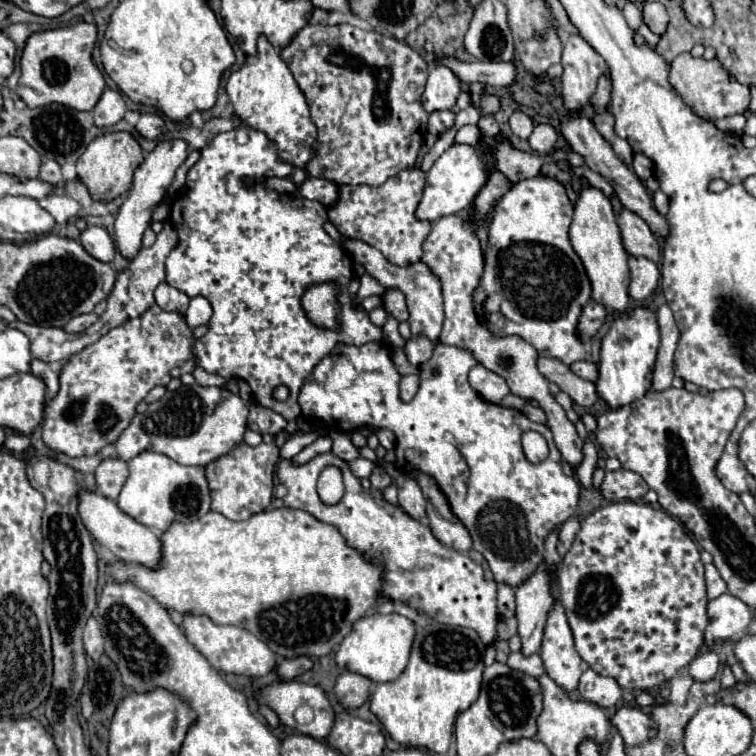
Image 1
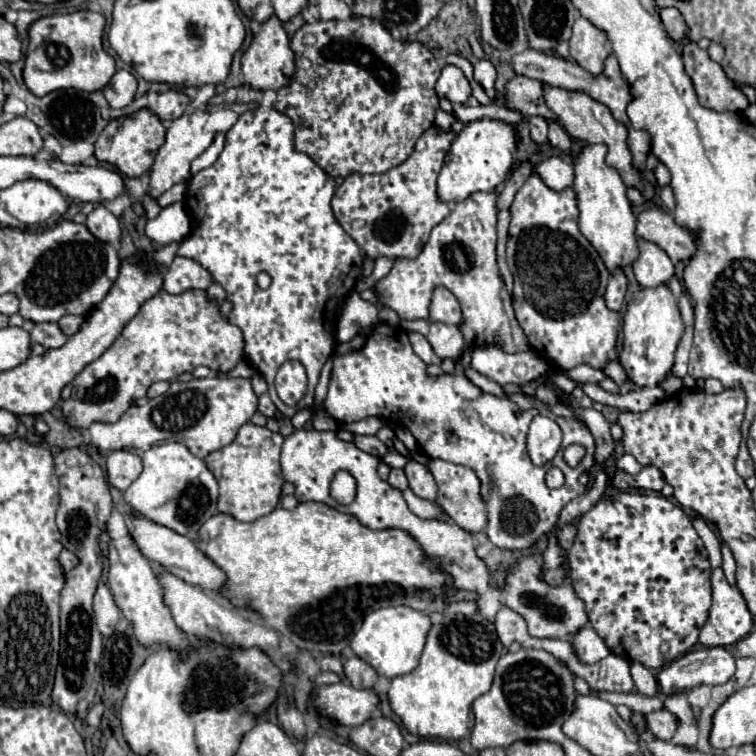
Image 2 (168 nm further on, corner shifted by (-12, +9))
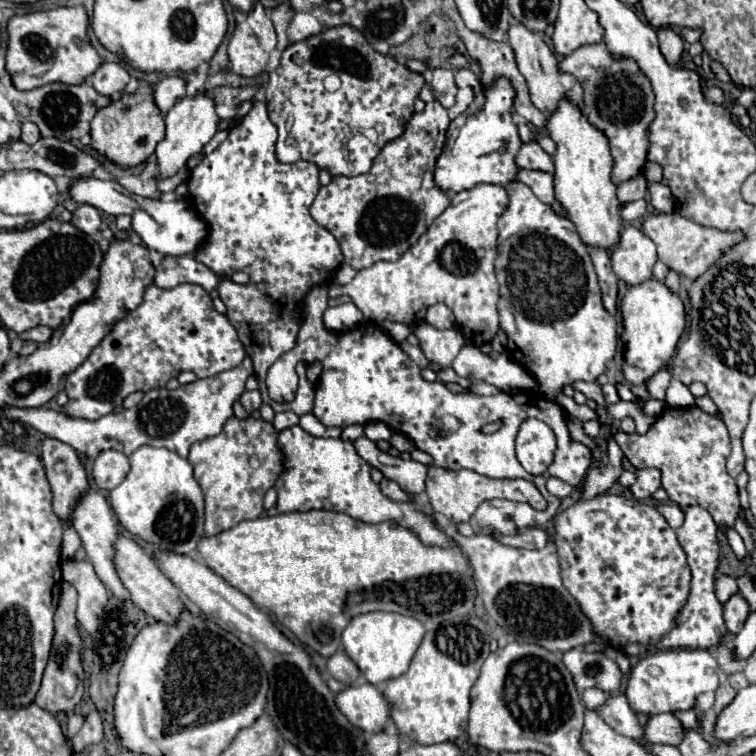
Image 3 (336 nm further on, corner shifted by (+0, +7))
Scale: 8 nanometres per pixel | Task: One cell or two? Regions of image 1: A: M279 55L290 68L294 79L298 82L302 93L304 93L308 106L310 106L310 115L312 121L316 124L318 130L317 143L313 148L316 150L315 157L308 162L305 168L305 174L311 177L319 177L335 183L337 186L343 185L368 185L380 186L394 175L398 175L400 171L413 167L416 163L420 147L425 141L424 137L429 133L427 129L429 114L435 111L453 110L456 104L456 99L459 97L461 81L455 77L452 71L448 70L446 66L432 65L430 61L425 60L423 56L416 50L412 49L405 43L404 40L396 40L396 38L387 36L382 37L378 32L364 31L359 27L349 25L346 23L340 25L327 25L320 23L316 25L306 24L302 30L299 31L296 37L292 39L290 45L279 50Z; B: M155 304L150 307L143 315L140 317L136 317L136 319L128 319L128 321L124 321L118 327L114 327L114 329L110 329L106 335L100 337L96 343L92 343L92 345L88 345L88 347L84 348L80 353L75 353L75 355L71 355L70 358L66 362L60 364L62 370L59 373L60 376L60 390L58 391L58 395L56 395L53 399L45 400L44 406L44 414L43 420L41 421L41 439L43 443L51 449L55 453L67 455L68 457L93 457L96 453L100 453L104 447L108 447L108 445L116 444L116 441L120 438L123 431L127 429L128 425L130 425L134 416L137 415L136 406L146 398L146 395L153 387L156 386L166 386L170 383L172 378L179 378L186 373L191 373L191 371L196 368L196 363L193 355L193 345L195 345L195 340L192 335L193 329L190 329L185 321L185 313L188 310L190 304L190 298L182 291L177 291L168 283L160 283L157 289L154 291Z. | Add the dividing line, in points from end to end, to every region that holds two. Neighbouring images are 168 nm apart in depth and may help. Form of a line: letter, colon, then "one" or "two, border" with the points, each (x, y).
A: two, border (430, 66), (423, 91), (420, 95), (421, 106), (428, 114)
B: two, border (155, 305), (160, 306), (164, 310), (178, 312), (183, 317)

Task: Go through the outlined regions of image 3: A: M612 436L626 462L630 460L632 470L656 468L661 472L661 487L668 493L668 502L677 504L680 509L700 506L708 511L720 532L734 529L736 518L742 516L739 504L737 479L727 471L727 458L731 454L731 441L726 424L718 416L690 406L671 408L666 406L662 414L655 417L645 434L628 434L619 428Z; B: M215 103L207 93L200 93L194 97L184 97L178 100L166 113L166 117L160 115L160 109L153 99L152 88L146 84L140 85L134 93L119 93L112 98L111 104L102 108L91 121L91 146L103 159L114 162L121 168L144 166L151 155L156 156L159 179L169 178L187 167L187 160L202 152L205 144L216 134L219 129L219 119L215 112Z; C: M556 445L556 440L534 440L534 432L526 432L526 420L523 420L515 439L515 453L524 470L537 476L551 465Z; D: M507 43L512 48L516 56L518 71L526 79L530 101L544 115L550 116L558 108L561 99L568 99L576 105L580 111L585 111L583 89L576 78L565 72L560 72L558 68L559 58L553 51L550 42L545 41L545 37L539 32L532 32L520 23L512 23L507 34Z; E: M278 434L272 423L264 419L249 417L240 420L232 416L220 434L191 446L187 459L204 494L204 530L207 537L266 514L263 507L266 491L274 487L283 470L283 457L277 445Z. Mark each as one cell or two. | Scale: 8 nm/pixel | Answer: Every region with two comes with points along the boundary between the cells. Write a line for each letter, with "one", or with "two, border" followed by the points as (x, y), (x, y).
A: one
B: two, border (164, 117), (164, 134), (154, 148), (155, 153)
C: one
D: one
E: one

